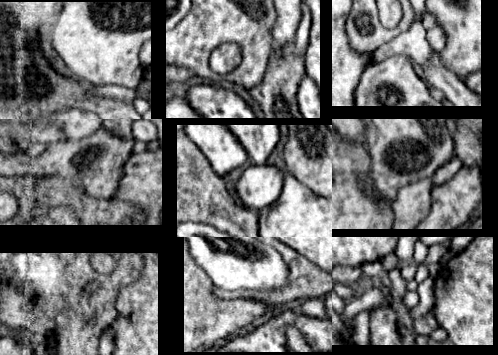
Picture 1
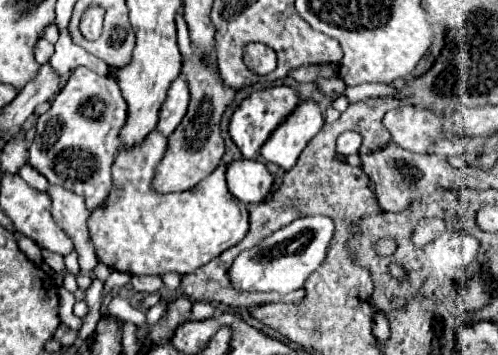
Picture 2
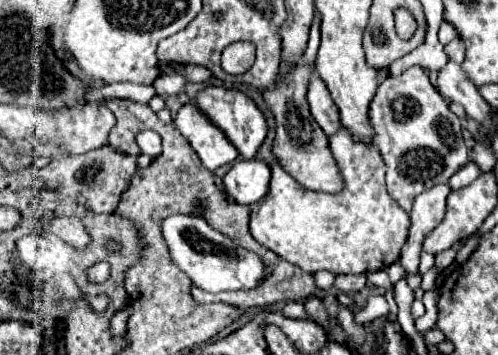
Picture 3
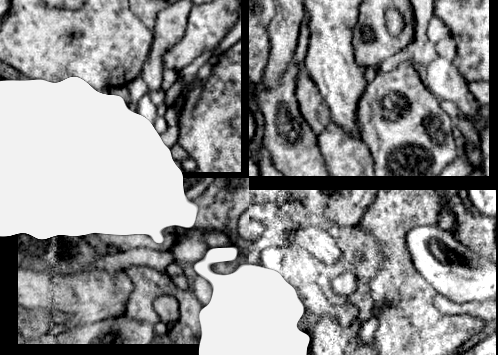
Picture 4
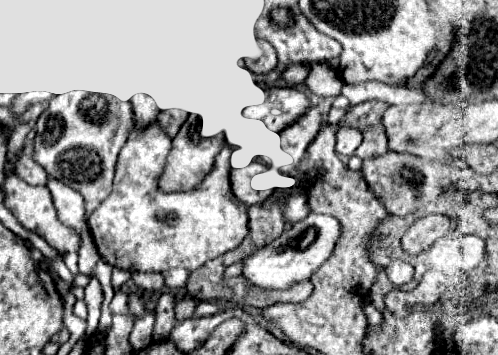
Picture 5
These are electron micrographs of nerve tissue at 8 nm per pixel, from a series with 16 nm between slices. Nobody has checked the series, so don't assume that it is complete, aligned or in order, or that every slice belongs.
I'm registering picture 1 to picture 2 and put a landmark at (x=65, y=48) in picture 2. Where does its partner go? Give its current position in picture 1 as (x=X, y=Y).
(x=415, y=35)

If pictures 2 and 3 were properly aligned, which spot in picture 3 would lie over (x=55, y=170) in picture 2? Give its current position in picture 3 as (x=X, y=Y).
(x=442, y=170)

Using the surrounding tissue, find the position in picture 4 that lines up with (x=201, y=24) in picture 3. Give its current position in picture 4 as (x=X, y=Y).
(x=218, y=190)

